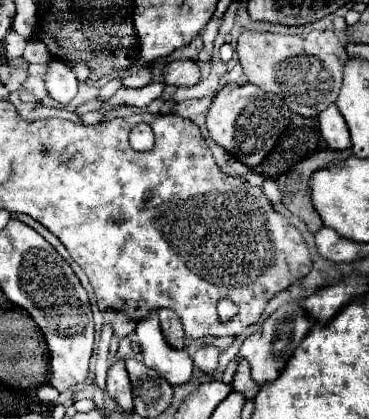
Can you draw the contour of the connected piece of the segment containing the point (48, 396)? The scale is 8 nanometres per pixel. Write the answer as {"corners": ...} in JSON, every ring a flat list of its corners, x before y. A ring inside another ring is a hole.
{"corners":[[41,385,41,387,37,389,37,397,39,397,41,401,49,401,49,403,53,403,53,401,57,401,59,391,57,391,55,387,51,387,51,385]]}

